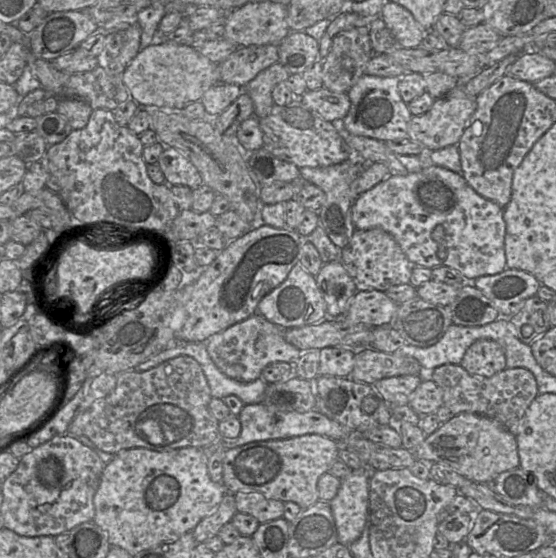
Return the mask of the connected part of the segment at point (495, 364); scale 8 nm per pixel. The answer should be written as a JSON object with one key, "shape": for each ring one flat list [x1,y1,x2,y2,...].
{"shape":[[480,339,466,350,460,365,472,375,491,377,506,369,506,357,496,341]]}

